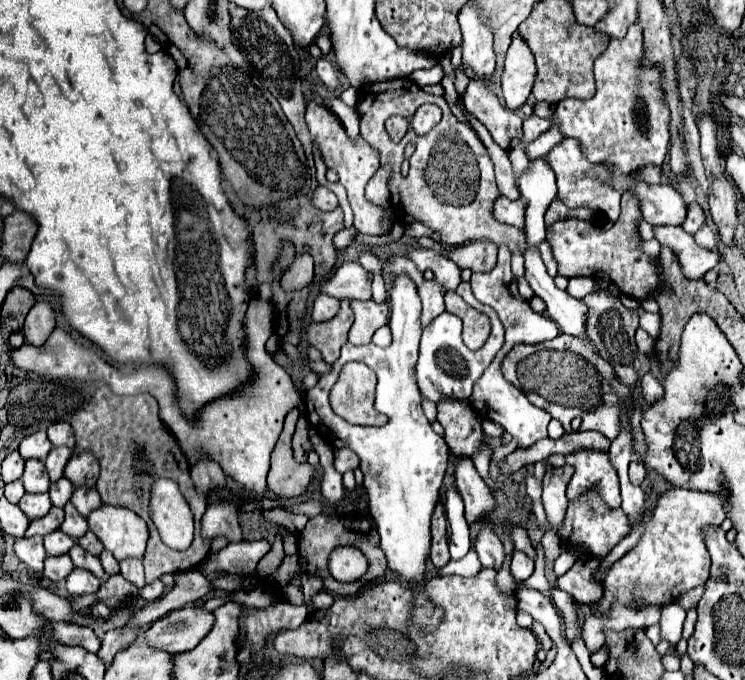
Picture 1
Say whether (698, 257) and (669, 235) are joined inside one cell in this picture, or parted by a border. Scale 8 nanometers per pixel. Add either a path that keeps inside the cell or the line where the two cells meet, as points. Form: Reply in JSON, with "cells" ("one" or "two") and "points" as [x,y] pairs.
{"cells":"one","points":[[687,250]]}

